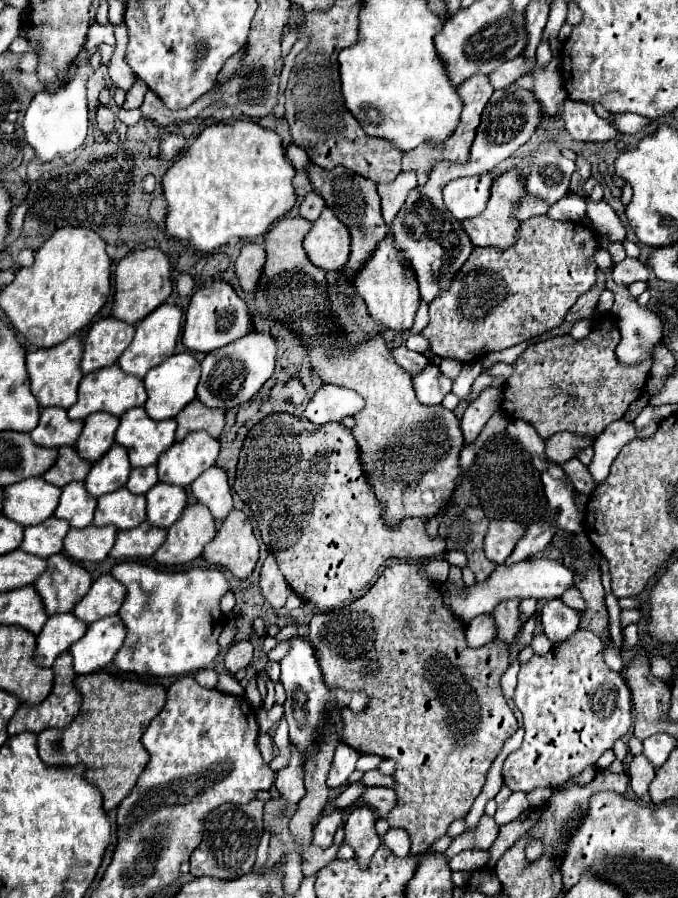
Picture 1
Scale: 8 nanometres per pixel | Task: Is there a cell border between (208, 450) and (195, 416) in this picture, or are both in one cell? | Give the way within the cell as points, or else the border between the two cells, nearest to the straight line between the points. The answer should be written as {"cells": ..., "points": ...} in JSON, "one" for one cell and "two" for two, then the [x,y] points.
{"cells":"two","points":[[175,441],[182,441],[189,433],[197,432],[198,430],[205,430],[214,438],[218,438]]}

